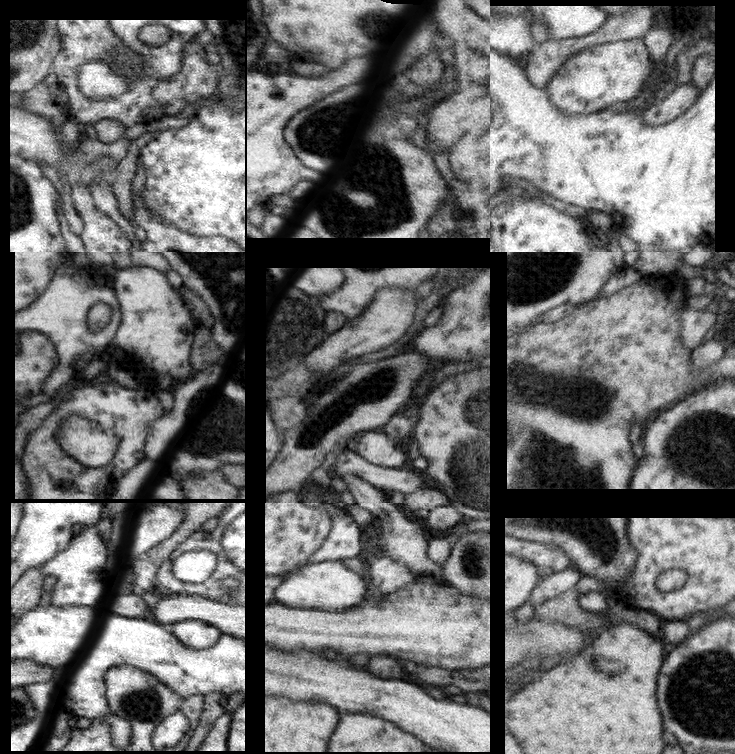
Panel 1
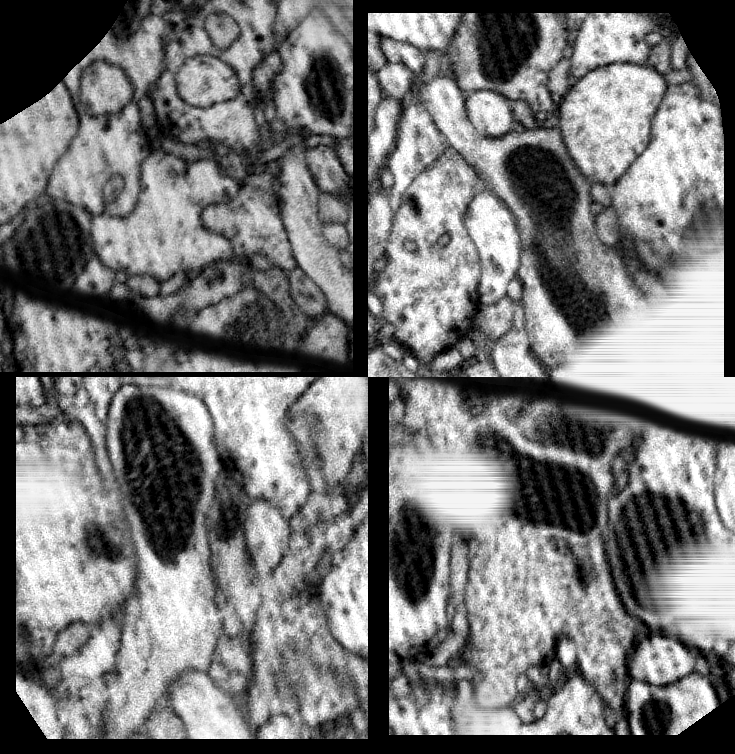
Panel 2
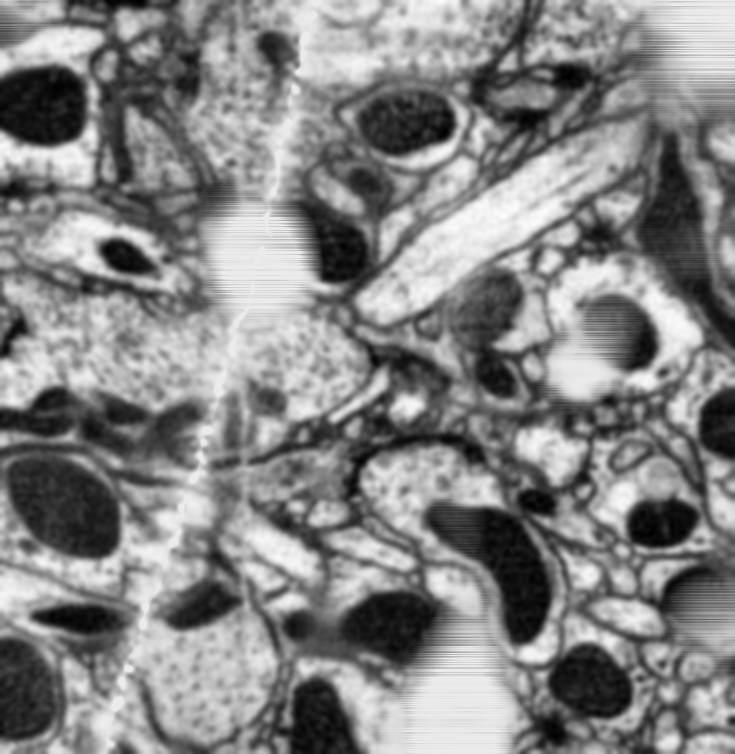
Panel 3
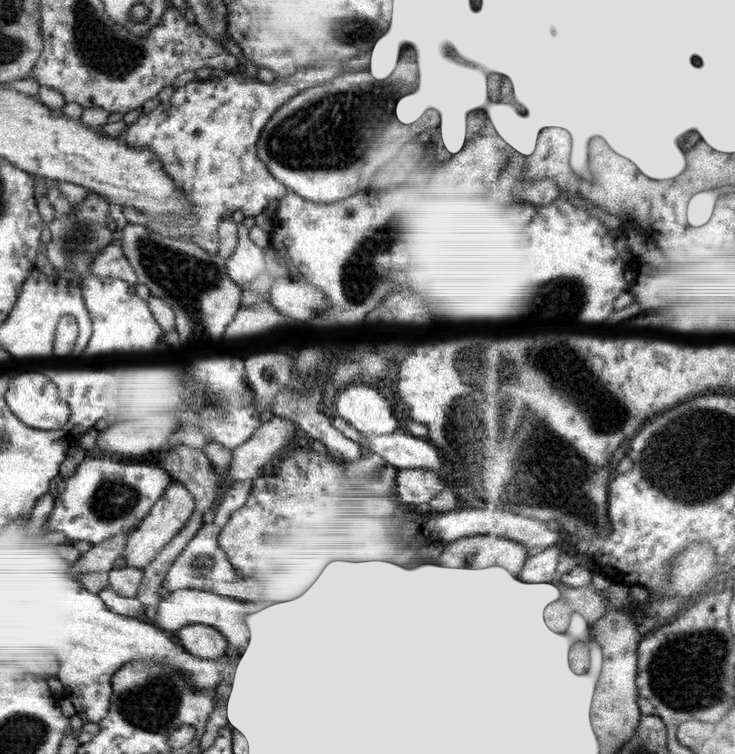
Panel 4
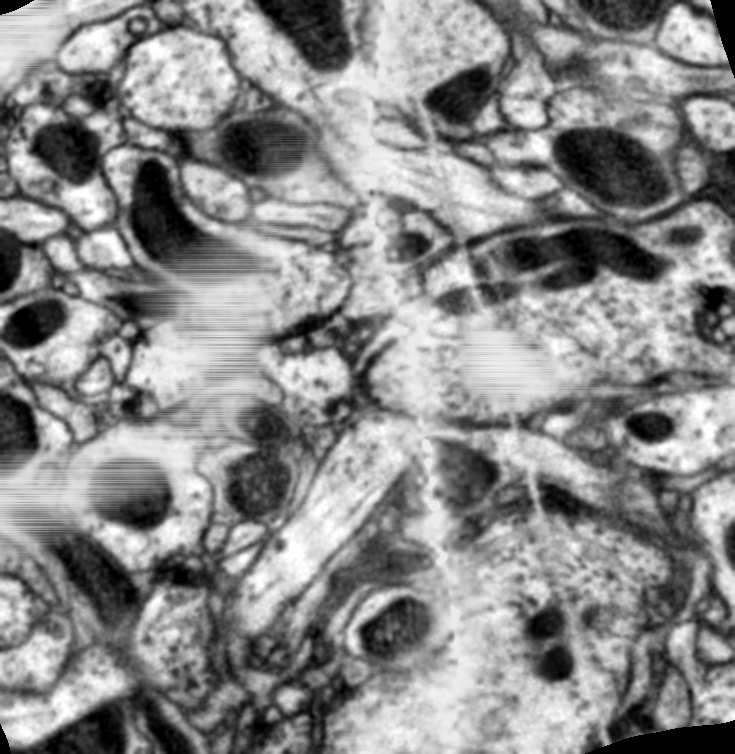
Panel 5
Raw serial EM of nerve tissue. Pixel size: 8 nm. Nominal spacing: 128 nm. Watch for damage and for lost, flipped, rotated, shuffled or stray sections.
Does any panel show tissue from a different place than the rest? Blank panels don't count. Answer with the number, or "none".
none

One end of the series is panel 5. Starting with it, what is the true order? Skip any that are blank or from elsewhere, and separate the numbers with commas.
5, 3, 2, 4, 1

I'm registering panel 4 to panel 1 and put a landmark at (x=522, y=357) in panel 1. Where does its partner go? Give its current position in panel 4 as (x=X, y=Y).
(x=516, y=346)

